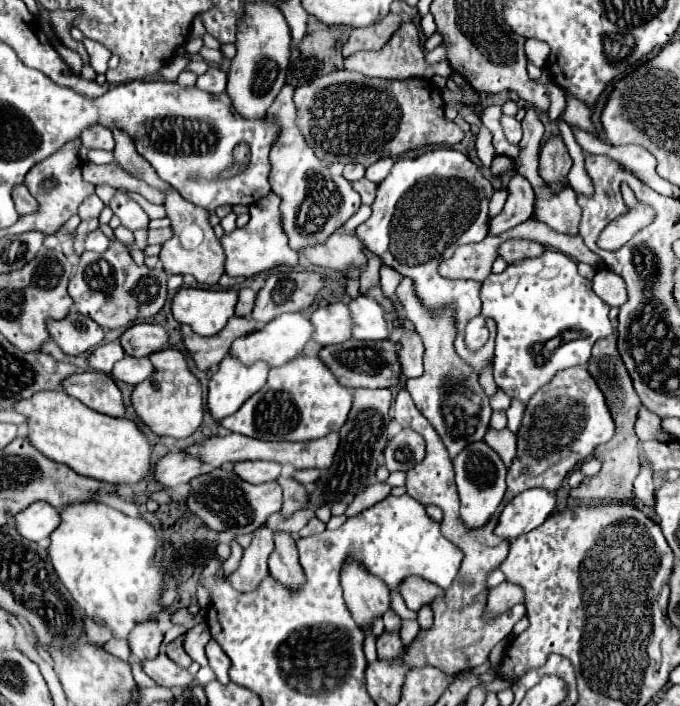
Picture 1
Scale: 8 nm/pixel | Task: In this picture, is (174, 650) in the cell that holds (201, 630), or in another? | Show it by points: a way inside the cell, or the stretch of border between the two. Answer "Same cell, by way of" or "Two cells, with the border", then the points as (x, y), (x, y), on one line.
Two cells, with the border (183, 636), (184, 651), (186, 651), (186, 653), (192, 658), (193, 662)

